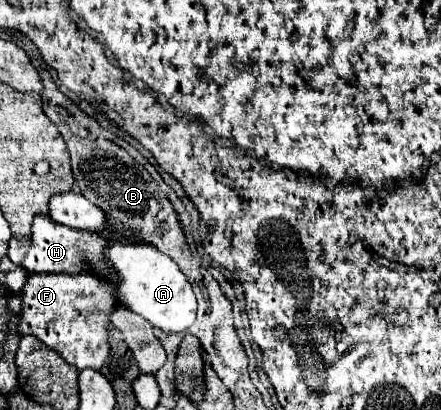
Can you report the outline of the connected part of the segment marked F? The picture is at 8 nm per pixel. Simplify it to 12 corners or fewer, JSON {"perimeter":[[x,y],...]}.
{"perimeter":[[34,273],[20,335],[100,369],[118,303],[90,275]]}

